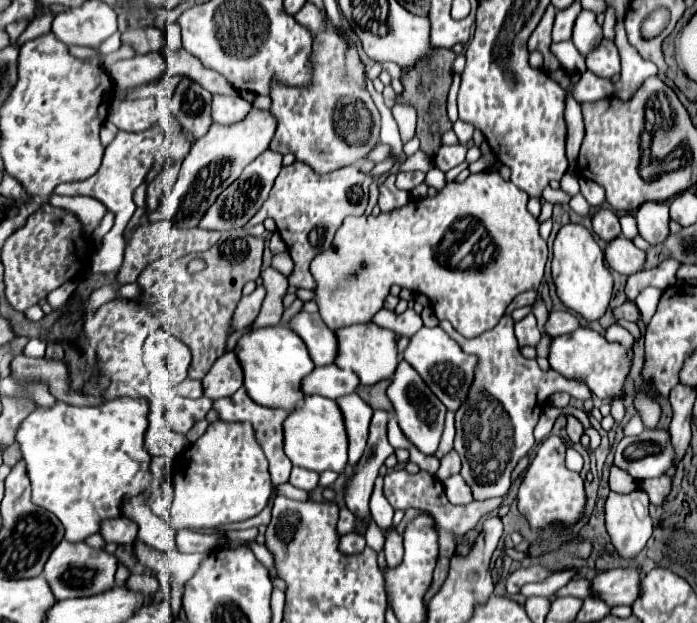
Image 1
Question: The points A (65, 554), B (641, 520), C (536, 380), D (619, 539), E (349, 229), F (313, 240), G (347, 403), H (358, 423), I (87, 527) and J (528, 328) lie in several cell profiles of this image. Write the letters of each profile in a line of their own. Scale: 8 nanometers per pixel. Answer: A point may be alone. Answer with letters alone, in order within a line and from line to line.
A
B D
C
E
F
G H
I
J

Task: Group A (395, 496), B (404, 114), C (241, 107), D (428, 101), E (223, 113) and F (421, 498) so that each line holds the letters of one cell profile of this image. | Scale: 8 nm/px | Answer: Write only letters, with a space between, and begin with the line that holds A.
A F
B
C E
D

